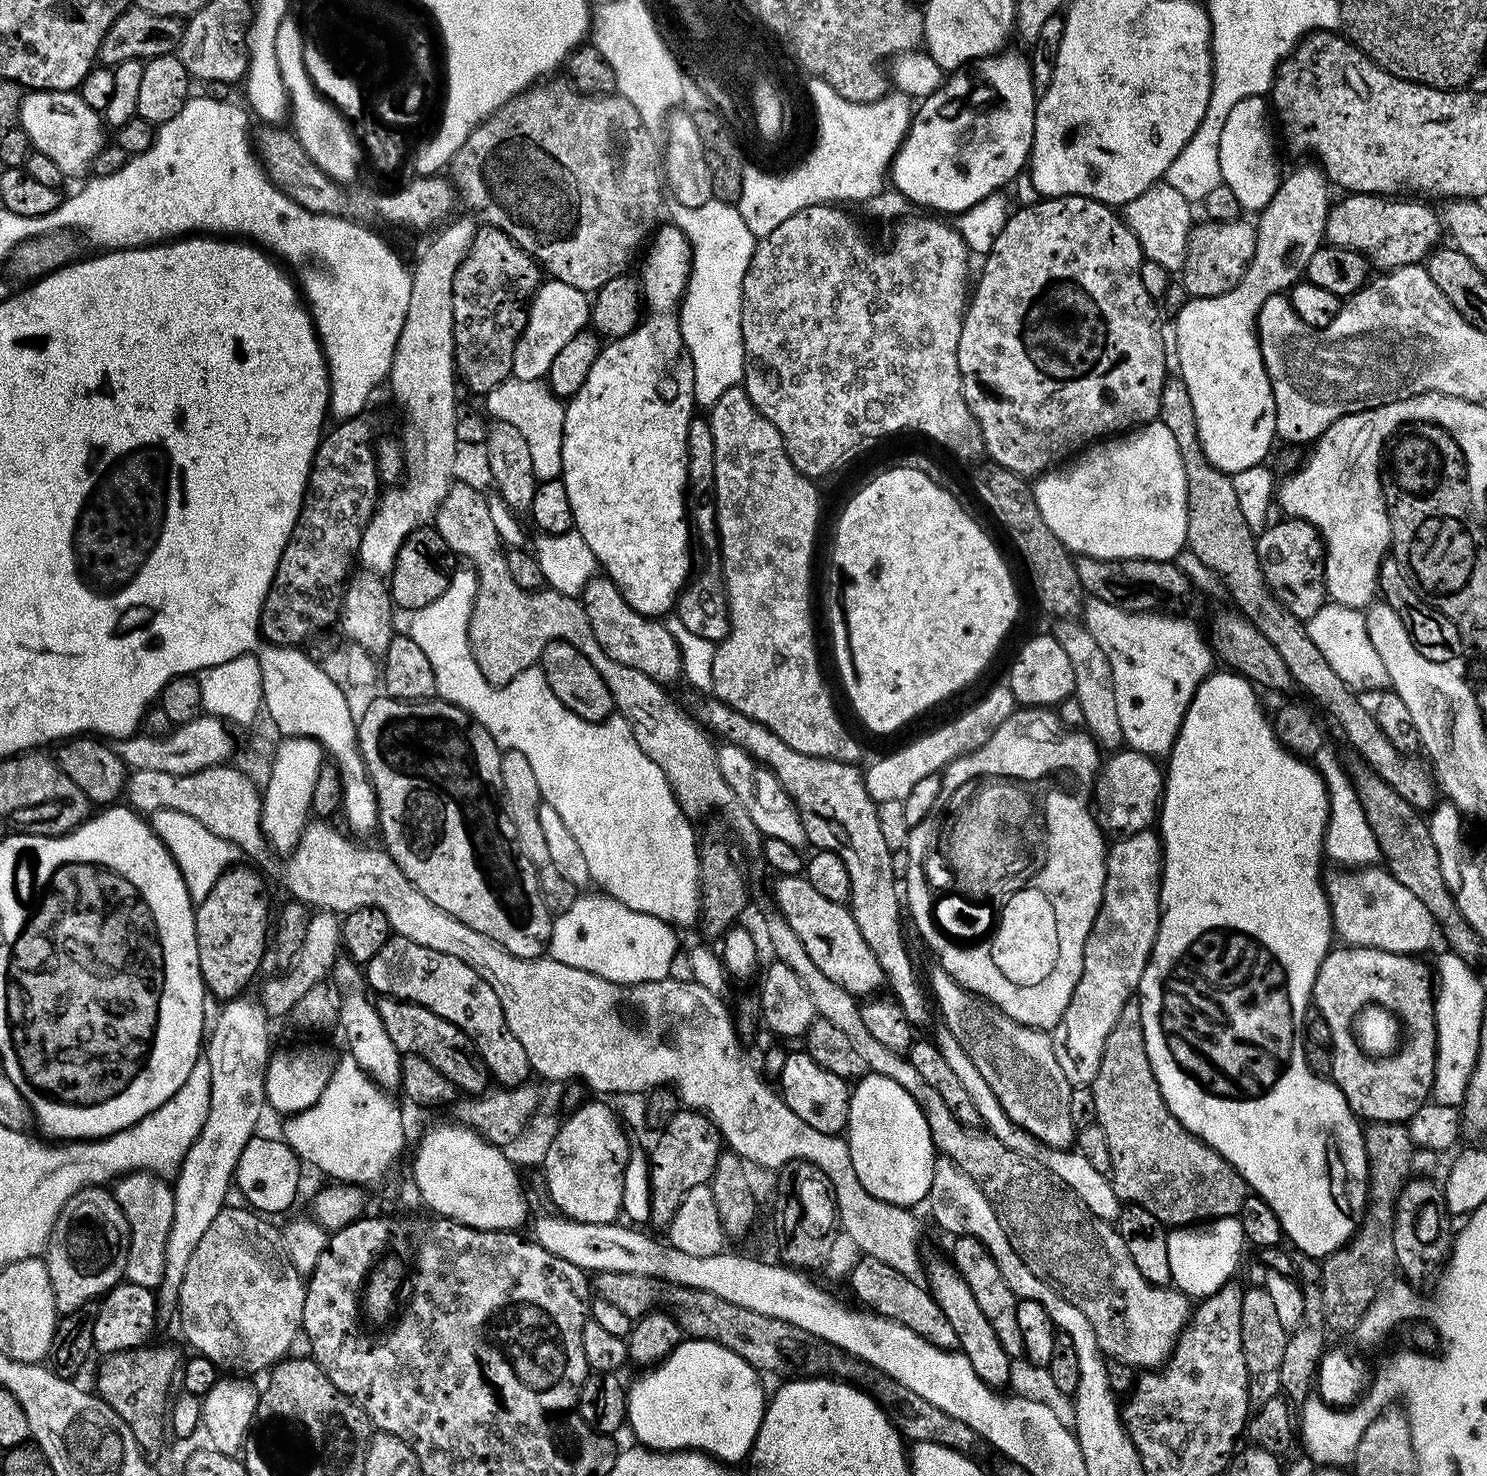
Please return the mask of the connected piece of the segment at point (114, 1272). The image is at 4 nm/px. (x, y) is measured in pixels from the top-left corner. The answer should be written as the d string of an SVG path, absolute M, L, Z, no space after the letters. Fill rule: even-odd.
M93 1186L75 1192L62 1206L54 1226L50 1230L48 1247L42 1259L50 1276L50 1286L54 1286L54 1306L57 1313L76 1312L112 1291L124 1280L126 1254L128 1253L128 1223L122 1206L118 1206L115 1195L107 1187Z

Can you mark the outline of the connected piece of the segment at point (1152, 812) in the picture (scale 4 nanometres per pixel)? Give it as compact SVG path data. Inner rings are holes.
M1125 747L1116 750L1103 761L1094 780L1094 808L1098 819L1112 834L1141 832L1143 828L1152 828L1157 823L1160 802L1164 798L1165 769L1160 768L1153 757Z

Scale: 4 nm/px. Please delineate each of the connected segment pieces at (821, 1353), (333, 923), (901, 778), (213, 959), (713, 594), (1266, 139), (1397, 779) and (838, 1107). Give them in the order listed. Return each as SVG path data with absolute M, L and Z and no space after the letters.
M597 1272L591 1277L590 1288L599 1299L622 1310L622 1314L626 1314L633 1322L653 1311L659 1305L656 1303L661 1296L665 1304L663 1307L676 1319L685 1337L718 1342L726 1346L726 1350L734 1350L738 1358L761 1374L773 1372L779 1378L823 1378L855 1384L880 1403L880 1409L890 1418L892 1425L905 1441L912 1444L938 1442L938 1446L946 1446L950 1450L958 1450L958 1454L971 1457L975 1457L976 1451L982 1448L980 1435L970 1430L966 1422L946 1414L946 1410L938 1410L934 1402L926 1402L926 1398L914 1394L910 1386L902 1386L902 1382L890 1378L865 1360L850 1355L814 1334L806 1334L802 1326L790 1326L790 1322L782 1322L782 1318L766 1318L766 1314L734 1306L734 1302L726 1302L706 1290L665 1286L653 1276L642 1274Z
M320 910L312 916L310 926L306 930L306 942L302 942L302 950L298 950L294 963L280 975L284 977L276 976L273 980L266 981L260 988L259 999L263 1003L266 1015L270 1018L287 1017L294 1010L294 1006L302 1002L302 994L306 994L306 990L321 983L331 973L332 965L338 959L336 950L338 952L342 944L340 926L341 921L333 913Z
M1000 682L997 688L990 689L977 704L970 705L957 720L950 721L945 726L944 732L936 728L933 732L928 732L925 736L902 745L897 752L874 761L869 768L866 768L864 781L870 798L877 804L895 800L904 801L910 794L910 790L922 778L939 773L947 768L952 760L957 760L959 756L965 756L968 752L981 748L992 737L994 730L998 730L998 726L1002 726L1002 722L1006 722L1006 718L1010 718L1010 714L1016 711L1017 707L1014 694L1008 689L1007 683Z
M233 866L233 867L229 868L228 871L223 872L222 875L218 878L218 882L214 882L214 888L212 890L210 890L210 894L206 894L206 898L204 899L204 901L201 902L201 904L195 905L195 909L196 909L196 945L198 946L198 962L200 963L200 973L202 974L202 978L204 979L205 989L207 989L207 991L209 993L211 993L211 995L213 992L213 994L216 995L218 999L220 999L220 1002L227 1002L229 1000L237 999L237 997L239 997L241 995L241 993L243 993L240 991L242 991L243 988L246 987L247 984L250 983L251 980L255 978L256 971L259 970L260 963L262 963L264 960L264 952L265 952L265 956L266 956L266 949L269 947L269 944L270 944L270 916L269 916L269 920L268 920L268 896L266 893L264 893L264 880L262 877L259 876L258 873L255 872L254 869L240 868L240 867L241 866Z
M700 504L693 507L690 512L694 521L694 532L700 535L700 544L706 551L712 552L712 557L708 560L708 565L704 568L704 573L693 575L688 583L684 585L683 592L680 593L674 609L675 619L686 626L686 630L698 634L698 638L706 638L706 642L711 644L721 644L728 637L730 630L730 614L728 613L728 599L726 598L726 586L720 566L720 537L716 535L716 513L713 505Z
M1251 96L1242 98L1234 110L1226 118L1226 126L1222 126L1222 138L1218 146L1218 160L1220 162L1220 178L1222 183L1230 186L1238 197L1241 209L1245 213L1258 214L1274 198L1282 179L1280 164L1276 161L1276 144L1272 141L1272 132L1268 129L1268 116L1270 120L1270 104L1264 96Z
M1169 375L1164 381L1158 420L1159 423L1165 424L1170 429L1170 434L1174 434L1174 442L1178 442L1178 454L1182 454L1182 466L1186 470L1187 551L1195 554L1198 562L1202 562L1202 566L1209 568L1219 583L1220 580L1224 583L1229 598L1236 603L1233 604L1235 611L1239 612L1241 616L1245 616L1258 630L1262 630L1262 635L1273 644L1274 650L1278 650L1282 662L1286 662L1286 670L1290 670L1293 681L1299 687L1301 684L1324 707L1325 714L1344 731L1349 746L1364 759L1363 763L1371 768L1374 774L1378 774L1378 778L1382 778L1382 782L1386 782L1398 795L1406 798L1406 802L1410 802L1412 808L1417 810L1435 808L1438 803L1438 781L1427 759L1405 754L1394 746L1390 746L1390 738L1386 738L1386 734L1382 734L1382 726L1378 726L1375 711L1368 709L1367 712L1364 709L1363 702L1356 697L1359 695L1349 688L1346 681L1333 670L1330 662L1326 662L1326 658L1322 658L1322 650L1318 650L1318 646L1314 646L1305 621L1290 614L1290 610L1286 610L1283 604L1279 604L1272 591L1269 590L1266 578L1262 574L1262 566L1258 562L1254 530L1246 522L1246 514L1242 514L1242 506L1238 503L1238 490L1234 490L1231 475L1218 470L1218 466L1214 466L1206 458L1206 454L1202 450L1202 442L1198 438L1198 422L1194 418L1194 402L1190 402L1190 390L1186 390L1186 382L1180 379L1179 375Z
M803 1050L788 1052L786 1064L778 1077L778 1095L786 1102L786 1106L806 1126L814 1126L814 1130L822 1130L822 1134L835 1136L843 1133L848 1126L848 1111L850 1110L849 1081L838 1078L838 1074L830 1074L830 1070L822 1070L814 1058L810 1058Z

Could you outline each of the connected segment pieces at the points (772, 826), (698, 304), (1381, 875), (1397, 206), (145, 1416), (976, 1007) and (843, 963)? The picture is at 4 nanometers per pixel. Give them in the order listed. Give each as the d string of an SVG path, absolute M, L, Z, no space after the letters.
M727 742L719 745L716 764L722 770L722 778L730 782L730 790L738 794L738 802L742 802L746 814L750 814L754 826L758 826L761 837L782 838L782 842L790 842L790 846L798 849L808 844L795 802L788 797L782 782L778 782L778 778L765 764L756 763L750 753L742 750L742 746Z
M712 199L706 206L687 208L681 204L673 207L671 219L677 228L687 234L692 244L692 272L688 275L688 286L680 305L680 333L694 366L694 398L699 407L711 409L712 405L726 394L726 390L737 387L744 378L744 339L742 338L742 282L750 266L758 239L750 232L736 204Z
M1336 866L1331 869L1333 872L1323 877L1324 892L1328 895L1328 905L1332 915L1332 931L1337 937L1340 936L1345 945L1353 948L1377 948L1387 952L1398 954L1425 954L1431 948L1441 947L1444 944L1444 936L1436 925L1436 919L1418 902L1418 894L1406 890L1398 878L1394 878L1383 866L1369 866L1366 868L1347 869L1343 866Z
M1348 194L1343 198L1345 200L1340 200L1337 204L1335 201L1328 209L1328 221L1324 231L1327 243L1358 250L1373 269L1391 270L1424 262L1429 253L1441 243L1441 213L1427 208L1424 204L1411 204L1408 200L1400 200L1404 198L1389 198L1384 194Z
M164 1344L161 1348L152 1348L153 1346L141 1346L138 1348L129 1348L126 1352L113 1352L105 1355L100 1364L100 1369L96 1372L95 1391L100 1399L114 1409L130 1426L130 1434L139 1442L140 1447L145 1450L156 1448L166 1436L166 1428L156 1424L169 1415L170 1395L168 1391L172 1388L172 1375L177 1375L178 1369L182 1364L182 1355L176 1348Z
M939 966L933 967L930 992L940 1003L938 1016L943 1027L958 1038L958 1046L970 1054L970 1062L978 1074L986 1078L994 1098L1002 1102L1002 1110L1014 1122L1047 1147L1071 1149L1078 1125L1072 1118L1074 1085L1062 1074L1054 1054L1051 1035L1047 1031L1014 1022L998 1006L966 990L953 976Z
M803 875L781 876L776 884L775 911L784 917L784 921L798 934L802 946L806 946L806 954L830 978L830 982L838 982L842 990L851 996L868 998L879 988L885 987L886 981L882 974L882 966L878 966L878 958L874 958L874 950L862 938L862 930L858 930L858 922L854 922L852 909L848 904L830 902L830 898L818 894L814 886Z

